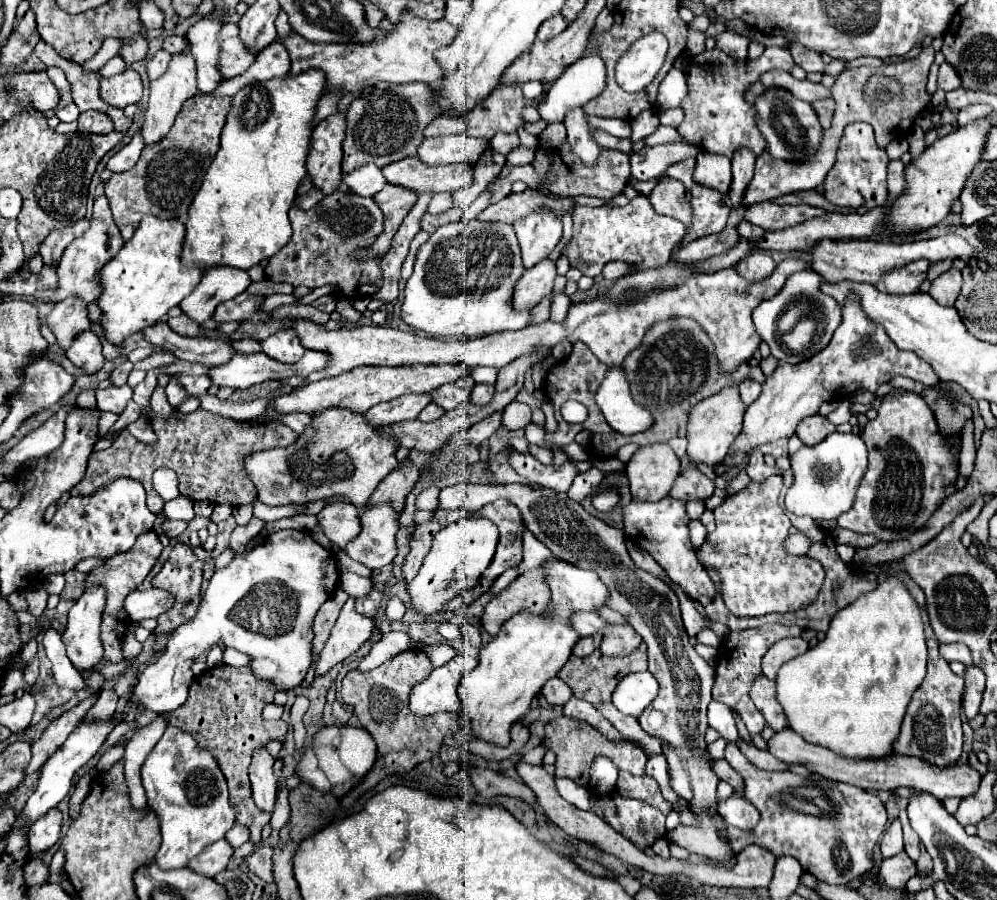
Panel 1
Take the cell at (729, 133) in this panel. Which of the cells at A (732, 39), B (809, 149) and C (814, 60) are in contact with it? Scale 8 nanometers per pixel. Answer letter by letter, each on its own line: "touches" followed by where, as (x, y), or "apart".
A: touches (728, 54)
B: touches (758, 126)
C: touches (791, 55)

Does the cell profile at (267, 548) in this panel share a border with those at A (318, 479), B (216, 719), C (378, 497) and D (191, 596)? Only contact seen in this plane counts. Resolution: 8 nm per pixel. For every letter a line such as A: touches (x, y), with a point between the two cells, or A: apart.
A: apart
B: touches (261, 680)
C: apart
D: touches (193, 617)

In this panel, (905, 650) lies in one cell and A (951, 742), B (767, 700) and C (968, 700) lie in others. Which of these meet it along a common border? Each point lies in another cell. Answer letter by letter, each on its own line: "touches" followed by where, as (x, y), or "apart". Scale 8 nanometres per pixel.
A: touches (908, 704)
B: touches (780, 704)
C: apart

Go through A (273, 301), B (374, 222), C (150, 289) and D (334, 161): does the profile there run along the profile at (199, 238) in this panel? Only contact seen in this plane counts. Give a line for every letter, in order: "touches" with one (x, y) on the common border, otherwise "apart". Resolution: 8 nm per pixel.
A: apart
B: touches (290, 236)
C: touches (181, 249)
D: touches (307, 151)

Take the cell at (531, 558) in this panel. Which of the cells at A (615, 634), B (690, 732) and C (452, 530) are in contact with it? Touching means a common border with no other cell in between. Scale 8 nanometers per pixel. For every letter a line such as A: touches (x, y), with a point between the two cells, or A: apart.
A: apart
B: touches (539, 541)
C: apart

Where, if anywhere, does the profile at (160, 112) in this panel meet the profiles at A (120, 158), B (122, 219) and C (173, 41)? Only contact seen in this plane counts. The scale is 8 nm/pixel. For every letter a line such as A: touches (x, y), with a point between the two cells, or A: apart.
A: touches (143, 137)
B: touches (174, 119)
C: touches (180, 52)

